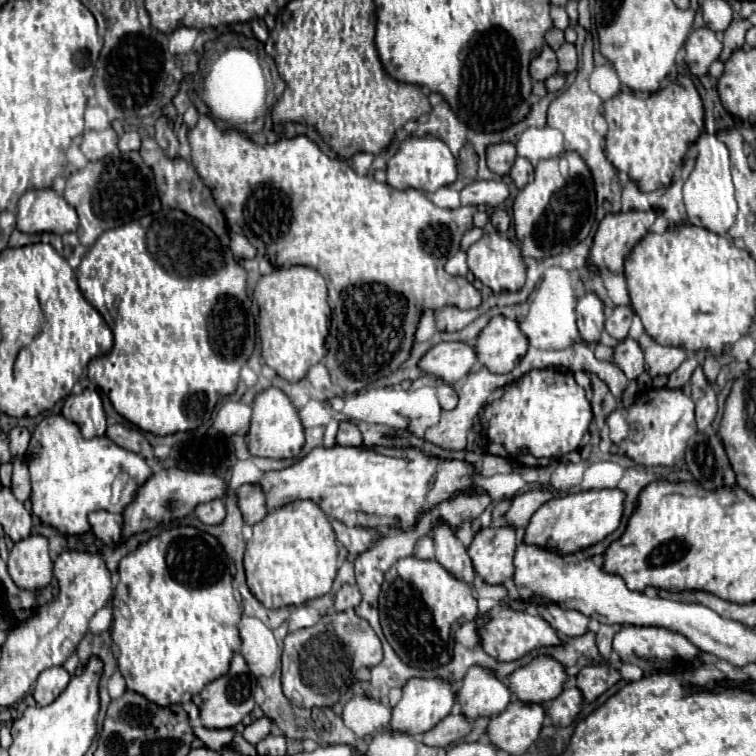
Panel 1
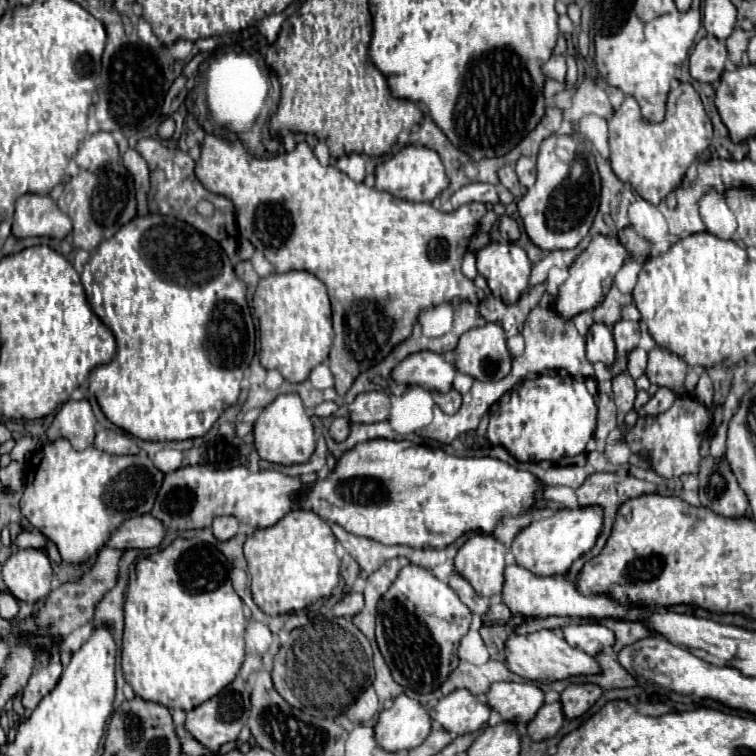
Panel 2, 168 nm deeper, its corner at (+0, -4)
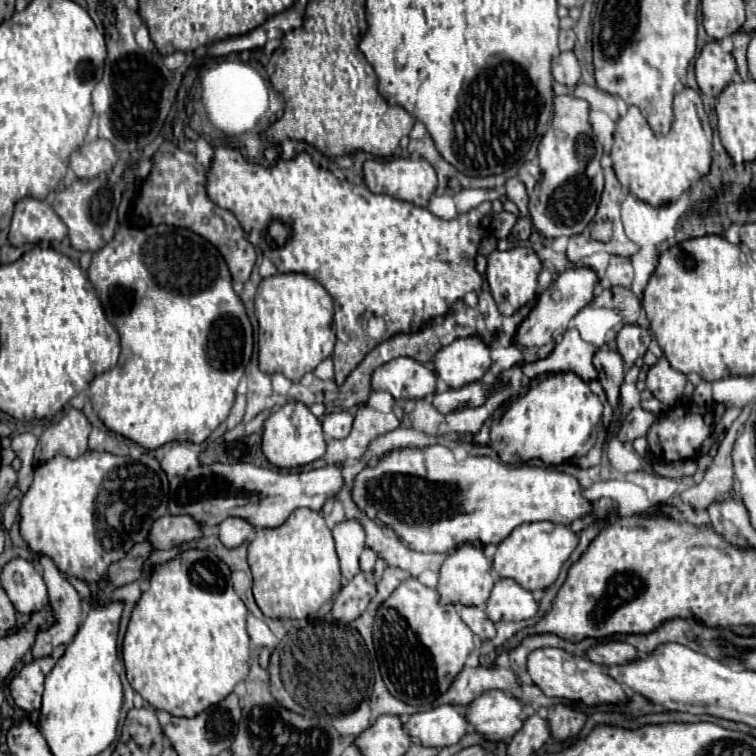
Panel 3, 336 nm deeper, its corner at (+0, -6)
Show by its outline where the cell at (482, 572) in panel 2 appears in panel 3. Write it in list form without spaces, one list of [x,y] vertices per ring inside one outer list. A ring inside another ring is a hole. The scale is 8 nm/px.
[[[464,544],[456,548],[442,564],[440,568],[440,578],[438,578],[438,594],[440,594],[440,604],[468,604],[468,606],[484,606],[490,590],[494,586],[494,574],[492,574],[492,564],[484,556],[482,548]]]

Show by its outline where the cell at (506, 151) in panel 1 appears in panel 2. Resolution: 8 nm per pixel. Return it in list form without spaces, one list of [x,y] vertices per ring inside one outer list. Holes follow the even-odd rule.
[[[506,164],[506,166],[502,166],[498,170],[498,178],[500,178],[500,184],[504,184],[514,196],[518,196],[518,198],[522,196],[522,186],[520,186],[518,176],[516,176],[516,172],[514,172],[514,168],[510,164]]]

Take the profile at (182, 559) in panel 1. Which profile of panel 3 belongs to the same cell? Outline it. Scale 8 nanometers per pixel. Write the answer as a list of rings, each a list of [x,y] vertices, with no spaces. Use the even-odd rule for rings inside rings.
[[[186,550],[182,560],[160,566],[150,588],[138,600],[122,643],[122,659],[132,688],[156,710],[192,718],[224,700],[250,670],[250,638],[246,632],[248,608],[230,582],[230,568],[210,550]]]

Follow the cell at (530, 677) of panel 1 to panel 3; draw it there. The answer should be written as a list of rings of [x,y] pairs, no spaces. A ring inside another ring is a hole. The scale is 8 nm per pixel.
[[[490,690],[466,706],[464,718],[468,720],[470,726],[474,726],[476,734],[484,736],[490,742],[502,742],[502,740],[514,736],[522,728],[522,720],[518,718],[520,710],[522,710],[522,704],[514,696],[508,696],[502,690]]]

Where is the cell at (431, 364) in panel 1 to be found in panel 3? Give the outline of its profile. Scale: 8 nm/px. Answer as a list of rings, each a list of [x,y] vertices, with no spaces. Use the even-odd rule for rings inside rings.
[[[412,358],[390,360],[388,364],[382,364],[380,368],[376,368],[376,372],[372,374],[372,390],[390,392],[394,396],[394,400],[426,398],[426,396],[434,394],[434,386],[436,386],[436,374]]]

